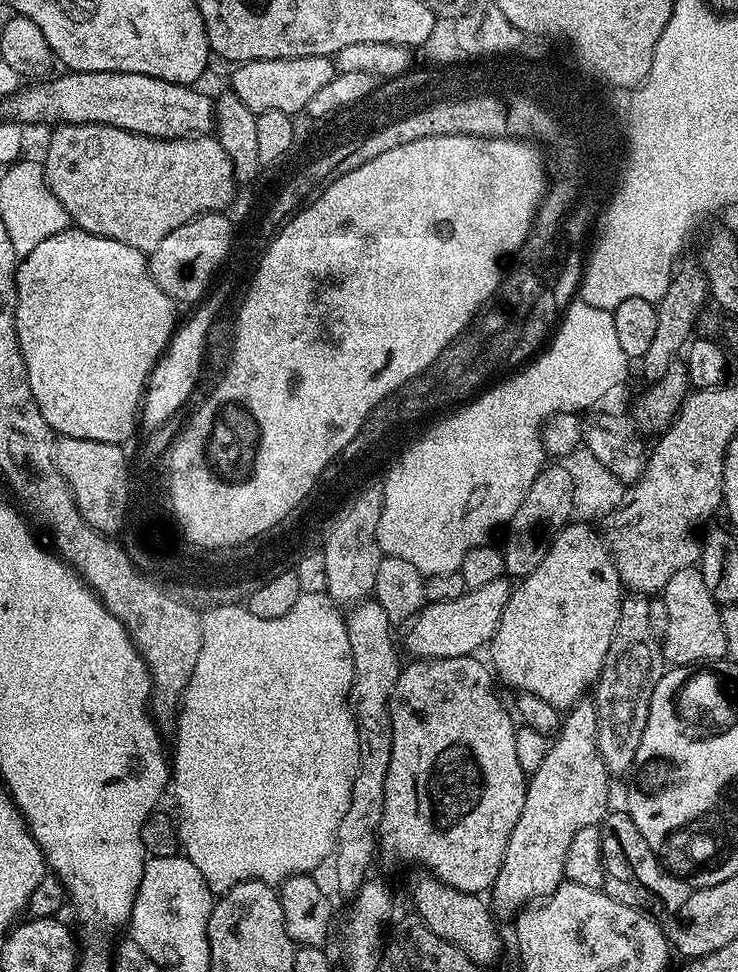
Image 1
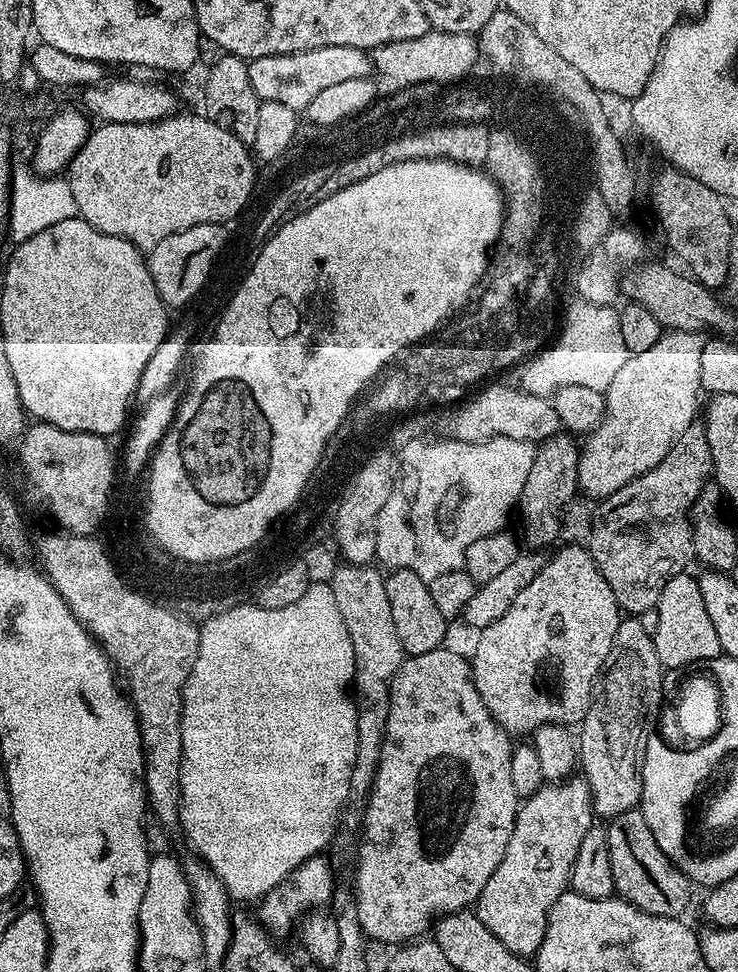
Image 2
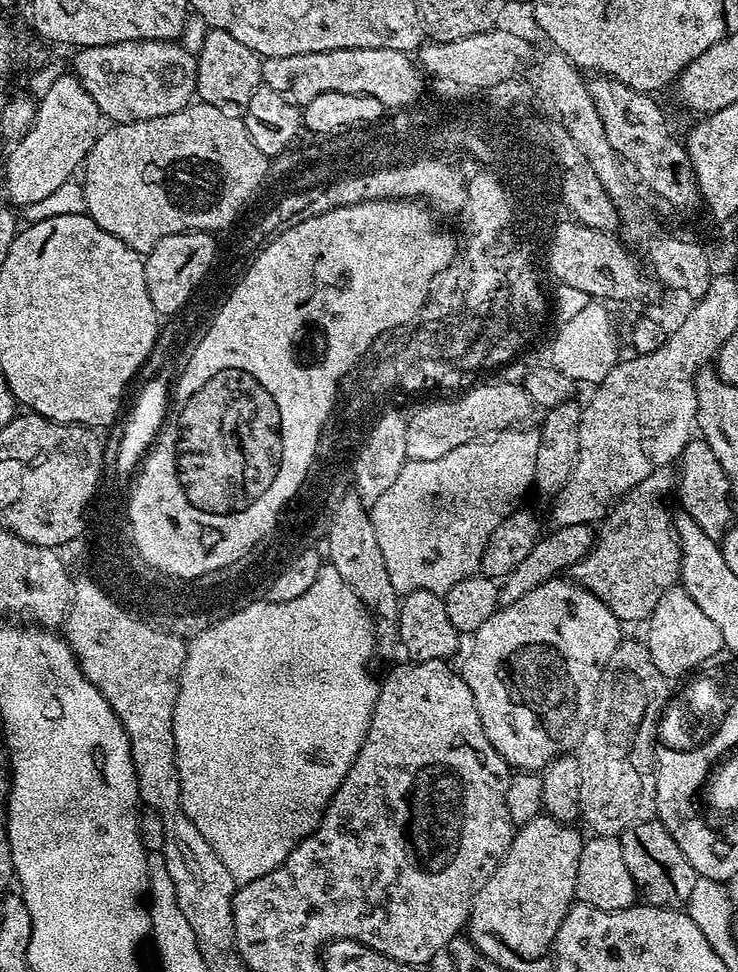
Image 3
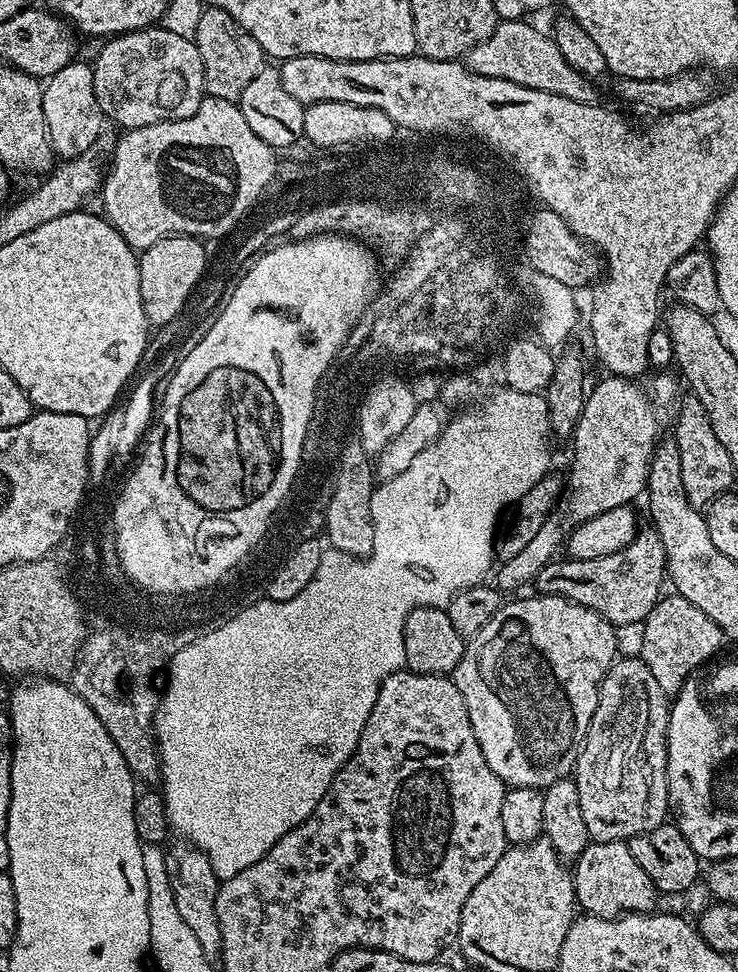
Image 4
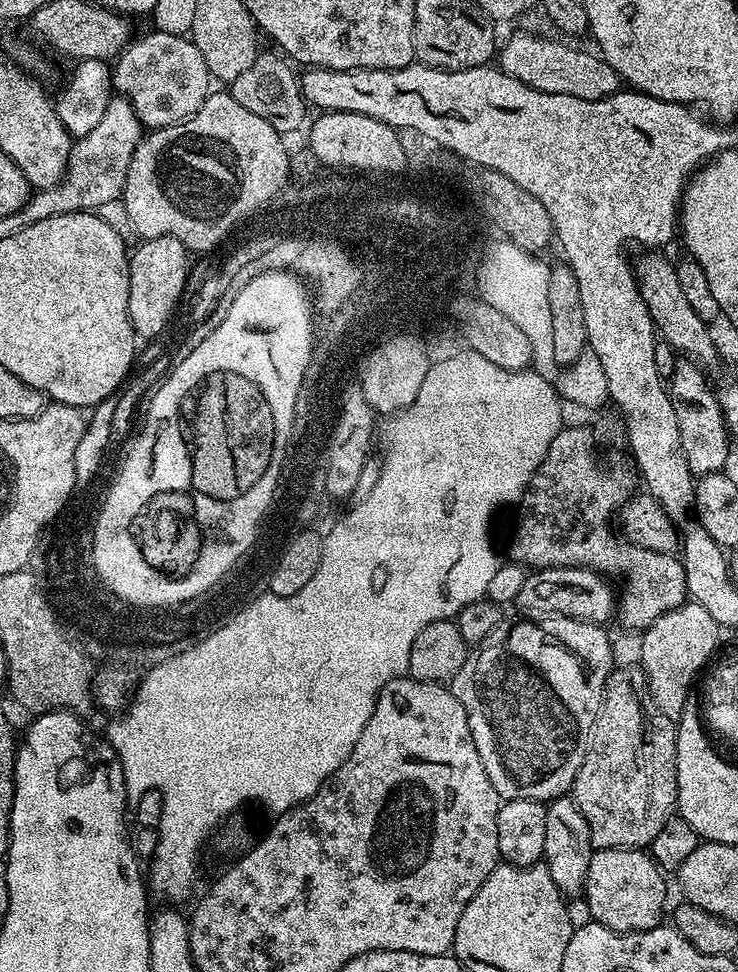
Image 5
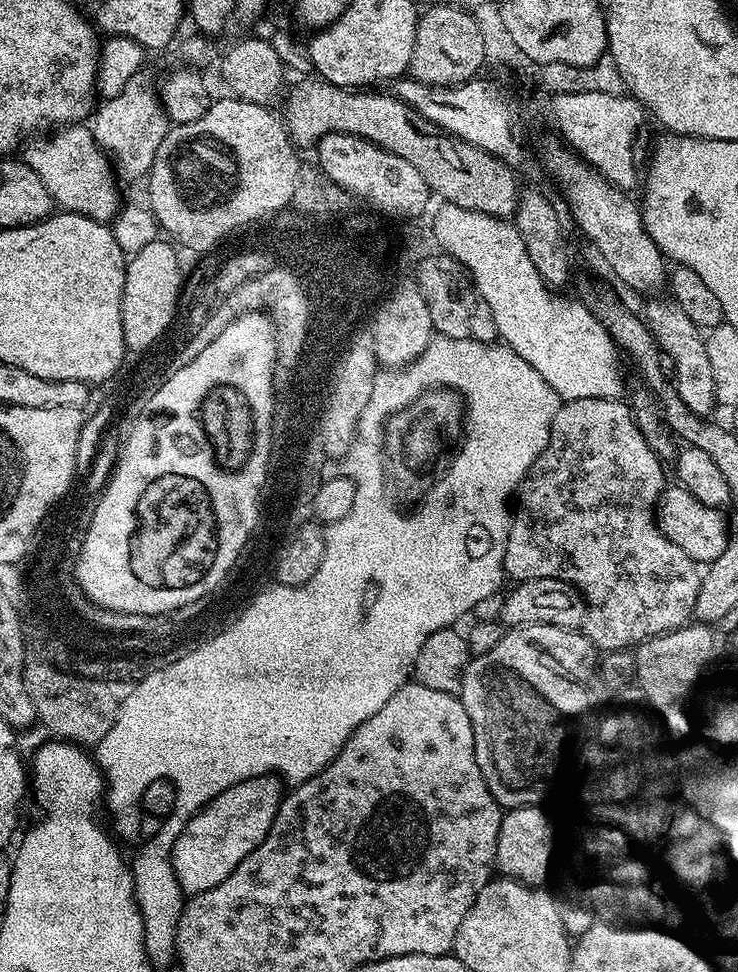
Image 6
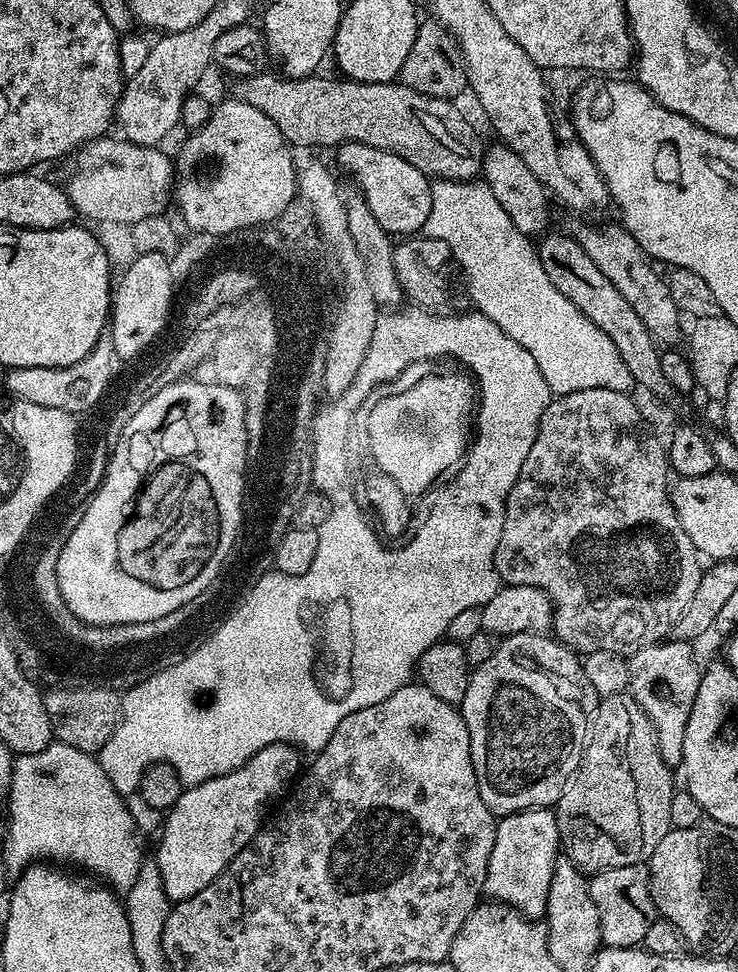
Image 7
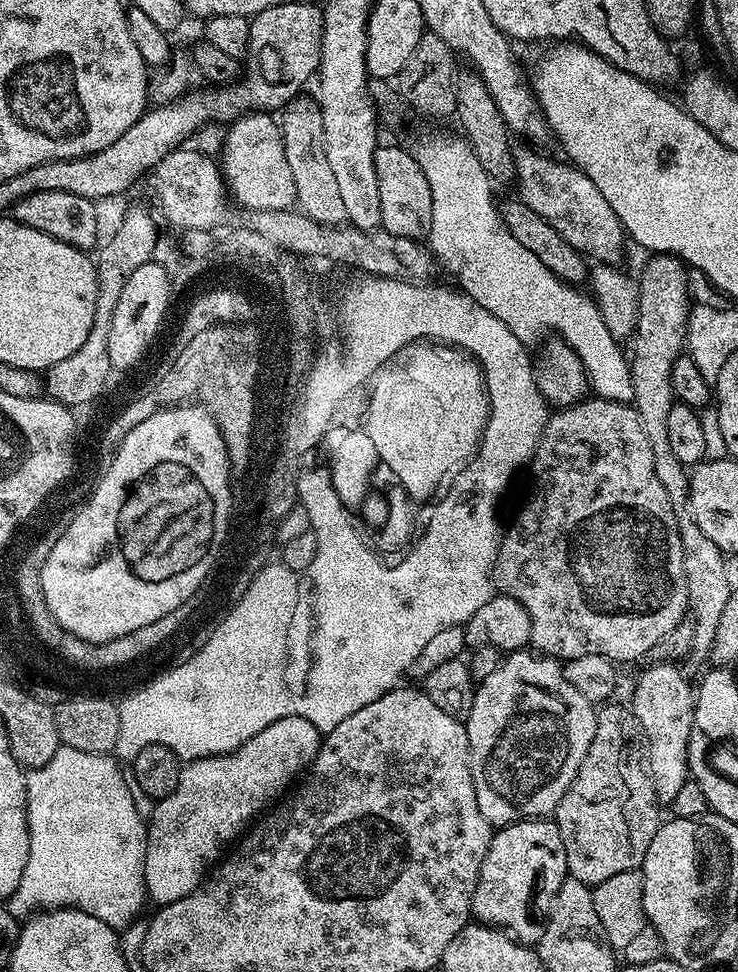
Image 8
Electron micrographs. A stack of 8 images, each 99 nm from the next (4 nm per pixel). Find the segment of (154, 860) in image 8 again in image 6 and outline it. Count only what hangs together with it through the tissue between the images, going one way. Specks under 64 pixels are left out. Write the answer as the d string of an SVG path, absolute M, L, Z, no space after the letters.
M275 774L255 776L222 790L222 794L188 819L172 851L172 865L180 891L194 897L230 878L234 866L266 838L285 795L281 777Z

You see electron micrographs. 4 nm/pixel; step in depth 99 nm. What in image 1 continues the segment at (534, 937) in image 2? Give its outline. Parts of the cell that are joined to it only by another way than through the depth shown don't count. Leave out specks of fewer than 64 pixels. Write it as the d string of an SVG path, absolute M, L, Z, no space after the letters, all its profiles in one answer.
M588 698L577 700L567 709L559 732L548 745L542 766L528 776L522 814L518 814L514 834L510 834L510 842L506 846L506 858L502 858L502 870L498 870L498 878L490 889L491 907L499 915L501 912L511 917L531 905L535 896L547 898L564 880L566 850L570 850L574 834L586 826L599 825L610 810L610 773L600 757L597 734L595 703Z

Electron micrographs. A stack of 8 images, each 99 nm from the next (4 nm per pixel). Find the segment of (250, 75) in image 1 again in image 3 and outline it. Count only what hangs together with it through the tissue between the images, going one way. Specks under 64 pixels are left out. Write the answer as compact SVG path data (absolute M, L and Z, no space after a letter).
M355 48L354 50L326 50L310 54L290 54L289 56L266 56L260 61L260 78L263 87L274 90L274 94L286 98L286 102L303 106L314 102L318 94L370 94L370 98L378 98L385 109L398 110L403 103L412 100L420 90L420 77L423 71L417 61L409 53L398 50L370 50Z

